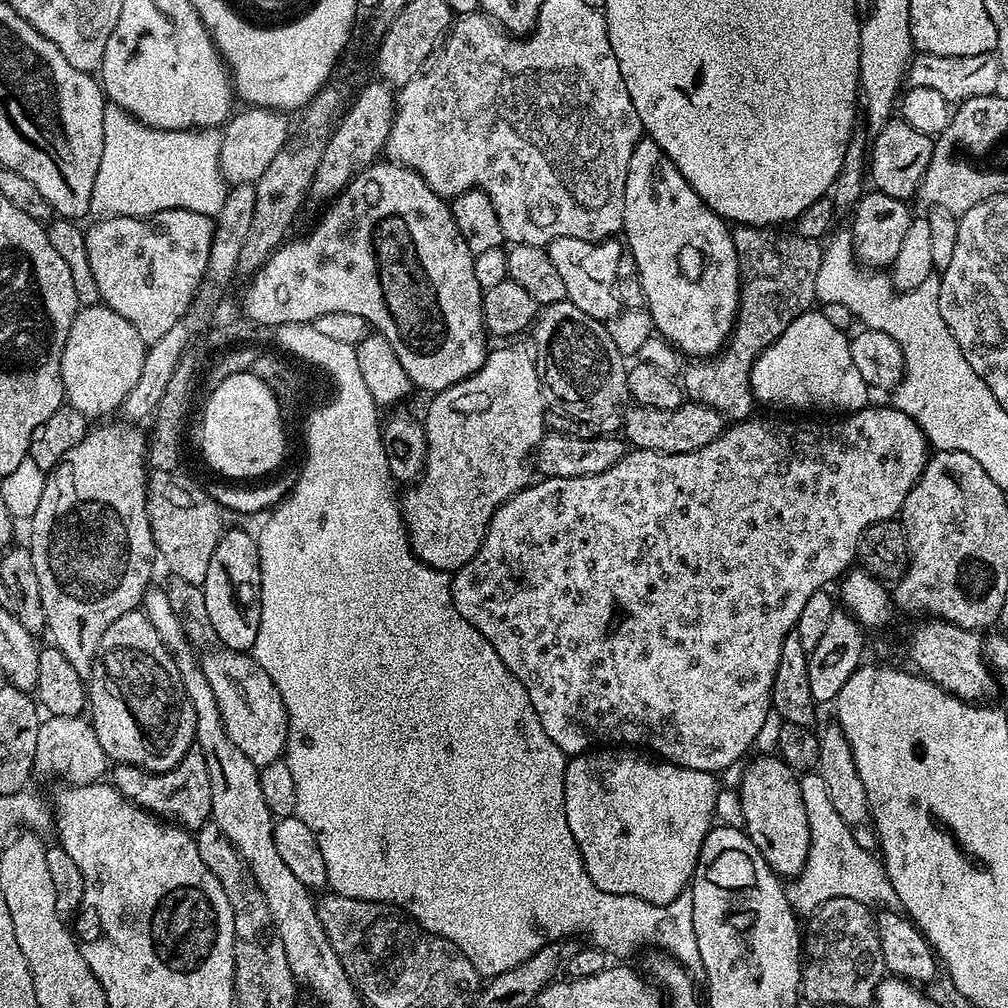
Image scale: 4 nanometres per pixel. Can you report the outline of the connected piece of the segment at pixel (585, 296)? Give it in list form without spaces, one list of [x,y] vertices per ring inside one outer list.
[[[556,238],[546,247],[548,257],[565,283],[566,298],[574,303],[578,310],[585,311],[595,320],[605,322],[622,310],[616,294],[618,262],[621,261],[621,254],[626,251],[621,239],[592,241],[582,238]]]

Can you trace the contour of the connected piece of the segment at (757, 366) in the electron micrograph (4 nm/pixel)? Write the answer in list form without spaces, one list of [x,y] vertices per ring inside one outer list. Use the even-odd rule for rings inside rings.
[[[820,310],[803,312],[754,362],[750,382],[752,394],[764,404],[785,404],[788,408],[821,408],[828,414],[848,414],[869,407],[870,387],[863,380],[851,357],[849,337],[825,318]]]

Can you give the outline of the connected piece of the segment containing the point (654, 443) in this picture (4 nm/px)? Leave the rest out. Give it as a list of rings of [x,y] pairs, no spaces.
[[[684,402],[674,412],[632,406],[627,409],[624,417],[622,436],[632,448],[682,454],[714,442],[724,433],[725,427],[726,421],[718,414],[718,410],[710,410],[701,404]]]

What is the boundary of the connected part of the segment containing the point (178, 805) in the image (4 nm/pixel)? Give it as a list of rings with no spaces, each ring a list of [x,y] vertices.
[[[195,746],[185,754],[180,764],[165,772],[147,772],[145,768],[138,766],[113,763],[110,768],[110,783],[131,804],[137,804],[153,816],[159,816],[161,820],[185,830],[197,830],[212,820],[206,758]]]

